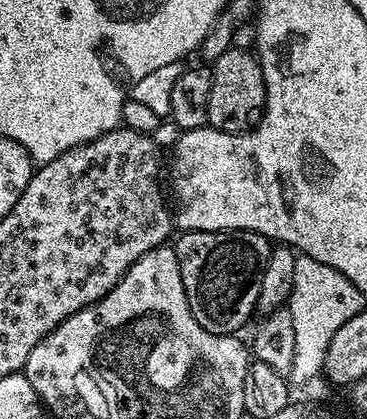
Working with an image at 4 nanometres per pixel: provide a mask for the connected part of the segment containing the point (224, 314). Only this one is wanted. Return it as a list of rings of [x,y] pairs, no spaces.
[[[192,229],[183,231],[178,234],[173,241],[173,248],[177,255],[177,263],[181,267],[181,283],[185,283],[185,295],[189,299],[189,311],[193,311],[193,319],[197,319],[197,323],[201,323],[201,327],[205,327],[205,331],[213,331],[214,333],[230,333],[238,334],[239,328],[246,323],[257,309],[257,295],[261,291],[261,275],[265,275],[265,263],[269,263],[269,255],[273,248],[272,242],[266,237],[262,237],[260,233],[253,231],[245,231],[244,229],[222,229],[221,231],[201,231],[200,229]]]

